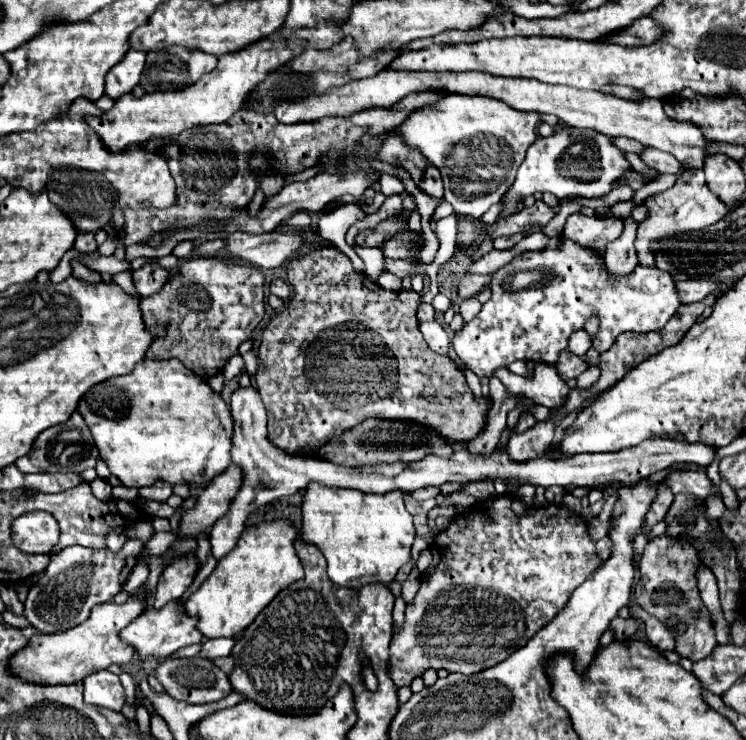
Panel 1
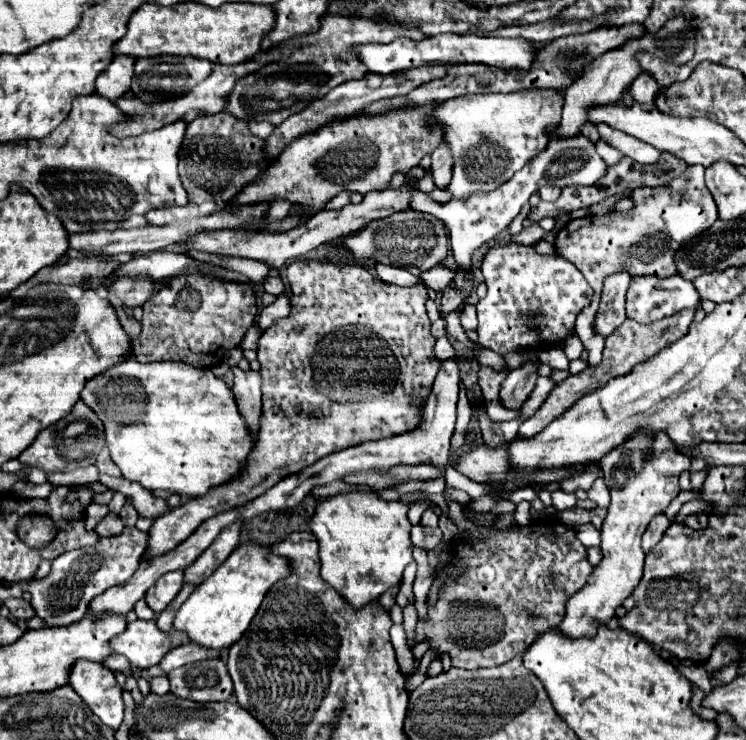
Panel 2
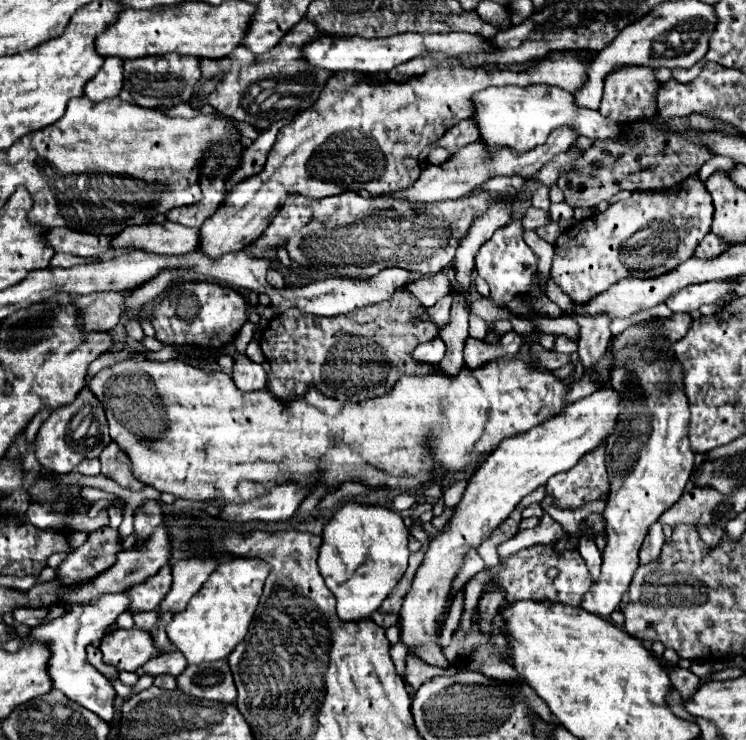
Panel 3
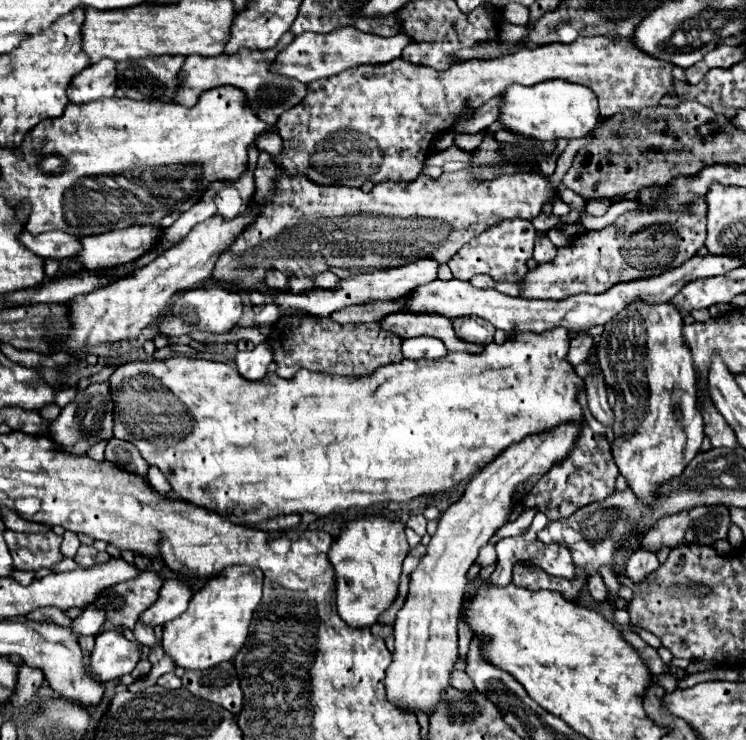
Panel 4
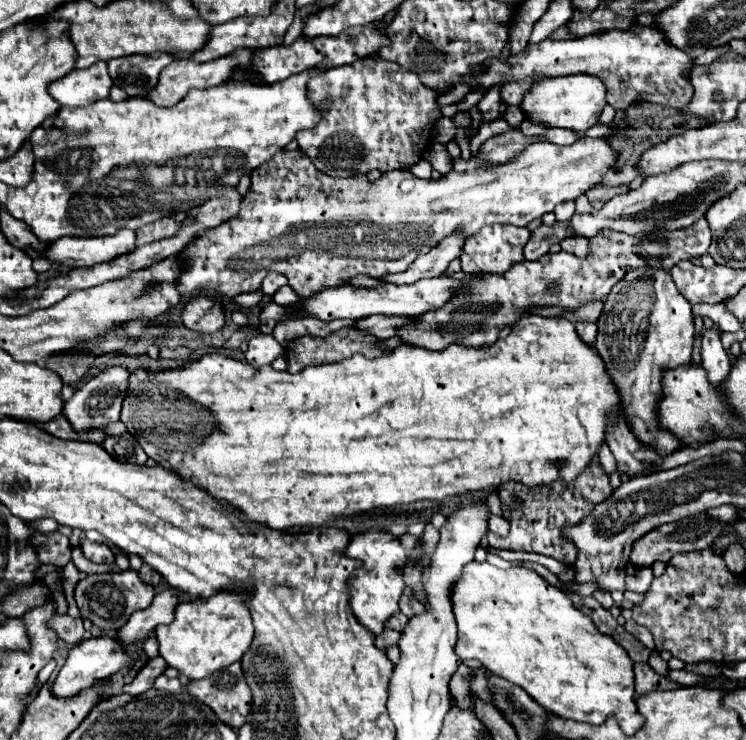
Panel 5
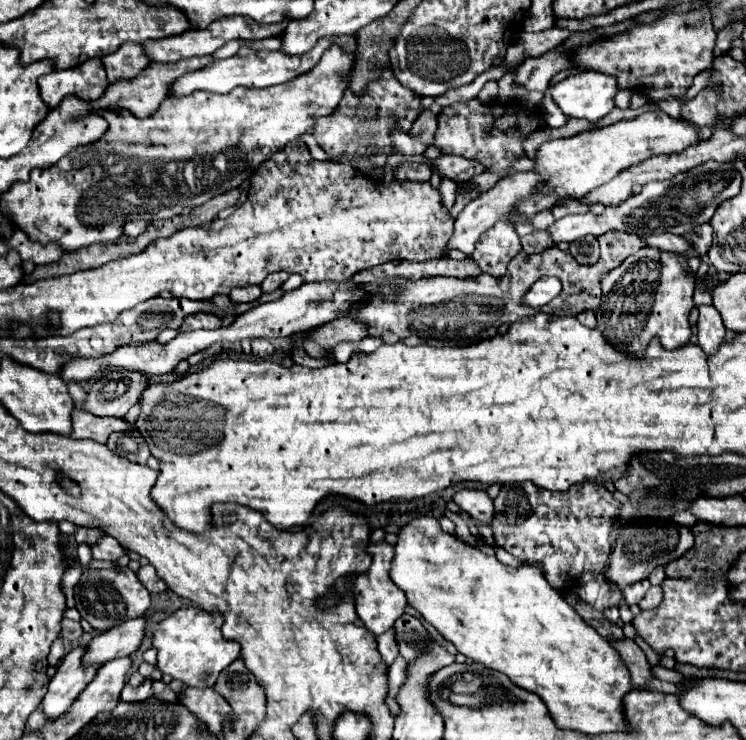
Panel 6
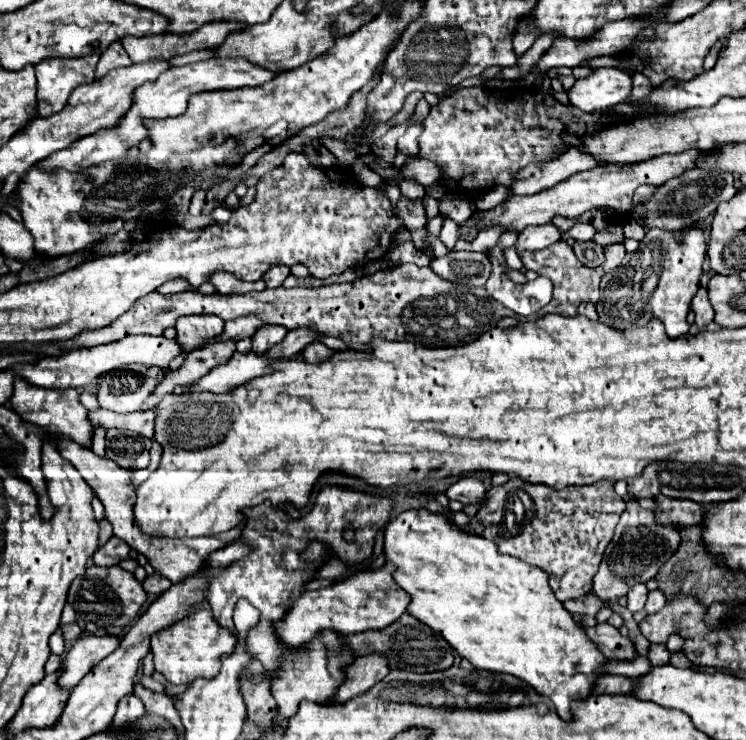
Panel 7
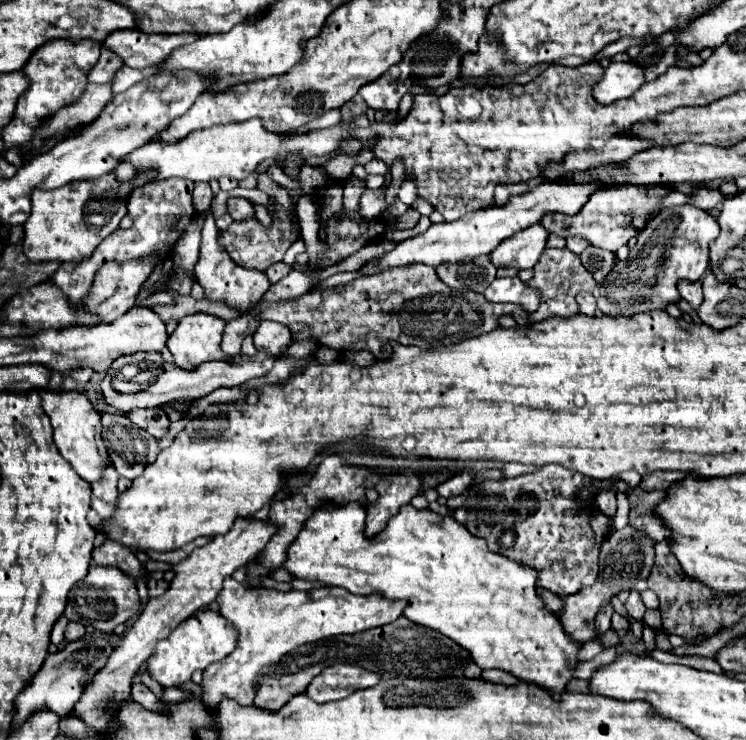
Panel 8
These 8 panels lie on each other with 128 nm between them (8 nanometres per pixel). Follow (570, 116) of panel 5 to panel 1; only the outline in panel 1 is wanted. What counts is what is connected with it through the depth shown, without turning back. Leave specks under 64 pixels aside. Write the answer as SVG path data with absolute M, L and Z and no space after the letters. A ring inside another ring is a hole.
M452 94L418 108L386 134L400 136L408 148L416 148L428 164L440 170L444 198L454 206L454 214L482 218L514 184L516 168L524 162L528 146L538 138L538 124L538 114L518 112L500 100ZM646 148L642 154L644 164L648 164L650 168L654 168L658 174L676 174L680 176L684 172L684 166L670 154L654 150L654 148Z

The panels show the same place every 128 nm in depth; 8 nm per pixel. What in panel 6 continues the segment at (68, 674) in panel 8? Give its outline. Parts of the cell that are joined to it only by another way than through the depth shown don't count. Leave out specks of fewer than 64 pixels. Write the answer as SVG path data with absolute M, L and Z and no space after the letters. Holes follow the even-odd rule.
M136 618L128 620L122 626L114 626L108 632L98 634L86 650L84 660L88 664L98 664L98 662L108 662L114 658L124 658L134 654L146 634L146 618Z

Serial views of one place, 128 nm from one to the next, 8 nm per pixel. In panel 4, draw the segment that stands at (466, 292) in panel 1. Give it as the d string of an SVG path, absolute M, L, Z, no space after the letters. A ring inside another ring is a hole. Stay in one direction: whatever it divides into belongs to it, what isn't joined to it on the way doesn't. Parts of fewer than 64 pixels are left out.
M398 312L392 316L382 318L382 328L402 336L402 338L414 338L414 336L434 336L440 338L448 350L460 350L460 352L484 352L484 346L468 344L460 340L454 332L452 320L446 316L440 316L436 312Z

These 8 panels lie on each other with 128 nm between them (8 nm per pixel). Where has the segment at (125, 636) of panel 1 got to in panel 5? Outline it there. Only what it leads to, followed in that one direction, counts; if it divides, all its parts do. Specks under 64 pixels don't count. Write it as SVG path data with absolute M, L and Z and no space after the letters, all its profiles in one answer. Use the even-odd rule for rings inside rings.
M110 636L88 638L68 652L68 660L54 682L54 696L56 698L72 698L76 694L80 694L82 690L94 686L100 680L106 680L108 676L120 672L124 666L130 666L130 664L132 664L132 658L126 654L124 646L116 638L110 638Z

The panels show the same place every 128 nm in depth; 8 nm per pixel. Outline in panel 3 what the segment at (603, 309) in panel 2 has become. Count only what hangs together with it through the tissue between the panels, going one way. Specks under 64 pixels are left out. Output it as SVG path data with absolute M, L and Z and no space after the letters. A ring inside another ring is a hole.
M574 316L574 320L580 324L578 358L582 360L584 368L590 368L600 360L612 340L610 320L608 316Z

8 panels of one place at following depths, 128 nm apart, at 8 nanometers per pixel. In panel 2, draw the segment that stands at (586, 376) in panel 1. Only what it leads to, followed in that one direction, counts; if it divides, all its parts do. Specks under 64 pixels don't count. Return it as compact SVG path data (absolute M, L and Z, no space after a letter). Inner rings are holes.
M688 166L680 178L670 180L664 186L658 188L638 188L632 192L632 202L636 204L628 212L610 212L604 216L584 216L578 220L570 220L570 226L592 226L582 230L574 230L574 262L578 262L580 272L588 280L588 284L594 288L594 298L588 308L584 308L578 314L575 321L575 334L582 340L584 348L588 350L588 366L596 366L602 360L602 348L604 348L604 336L600 336L594 330L594 318L600 304L600 292L602 282L606 276L628 270L630 276L674 276L674 254L680 248L680 244L688 242L690 238L704 232L708 226L712 226L718 220L718 208L712 200L712 194L708 192L704 184L704 168L700 166ZM580 234L590 234L592 240L578 240Z

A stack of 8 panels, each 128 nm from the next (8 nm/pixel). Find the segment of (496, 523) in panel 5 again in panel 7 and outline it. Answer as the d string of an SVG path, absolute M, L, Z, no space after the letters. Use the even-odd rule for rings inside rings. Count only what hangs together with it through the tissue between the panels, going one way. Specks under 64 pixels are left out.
M464 476L458 482L454 482L448 490L446 496L450 500L458 500L462 504L484 504L486 500L486 488L482 484L480 478L472 478L472 476Z

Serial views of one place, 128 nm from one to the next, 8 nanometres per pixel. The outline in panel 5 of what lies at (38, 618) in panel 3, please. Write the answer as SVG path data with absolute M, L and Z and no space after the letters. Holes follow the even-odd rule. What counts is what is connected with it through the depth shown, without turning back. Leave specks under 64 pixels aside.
M56 614L50 622L50 628L54 628L58 638L62 638L66 644L78 644L84 638L82 618L72 618L68 614L64 614L64 616Z

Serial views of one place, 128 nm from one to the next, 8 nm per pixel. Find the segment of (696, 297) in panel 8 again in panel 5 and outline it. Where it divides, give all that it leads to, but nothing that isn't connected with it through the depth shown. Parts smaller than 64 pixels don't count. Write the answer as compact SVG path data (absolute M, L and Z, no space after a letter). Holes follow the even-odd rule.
M716 328L708 330L702 338L702 366L708 372L708 382L720 388L720 384L724 382L724 376L728 376L730 372L730 360L722 348L720 332Z

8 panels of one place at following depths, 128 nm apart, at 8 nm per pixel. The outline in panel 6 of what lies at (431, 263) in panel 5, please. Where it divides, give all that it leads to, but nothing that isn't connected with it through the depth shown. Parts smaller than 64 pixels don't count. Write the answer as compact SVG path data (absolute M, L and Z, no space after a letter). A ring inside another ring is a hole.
M518 172L514 176L506 176L494 188L490 188L484 194L480 194L476 200L468 202L466 208L458 214L458 218L454 222L454 234L452 234L452 238L448 240L448 244L444 248L444 256L448 256L450 250L460 250L466 256L470 256L472 250L474 250L474 244L476 244L478 236L484 234L488 228L492 228L496 220L506 218L508 212L512 210L512 206L516 204L516 200L526 198L532 192L532 188L536 186L536 180L538 180L538 174L536 172Z

